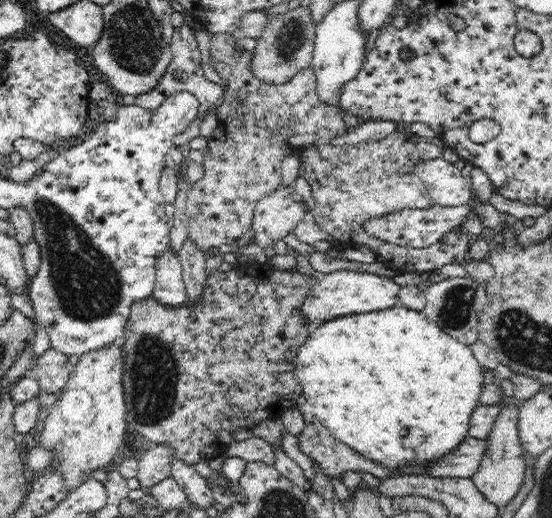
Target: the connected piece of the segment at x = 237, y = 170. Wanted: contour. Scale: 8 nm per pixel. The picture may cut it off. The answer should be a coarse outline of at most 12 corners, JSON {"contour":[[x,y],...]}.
{"contour":[[211,36],[226,91],[191,183],[188,237],[250,245],[281,164],[352,129],[311,65],[255,76]]}

